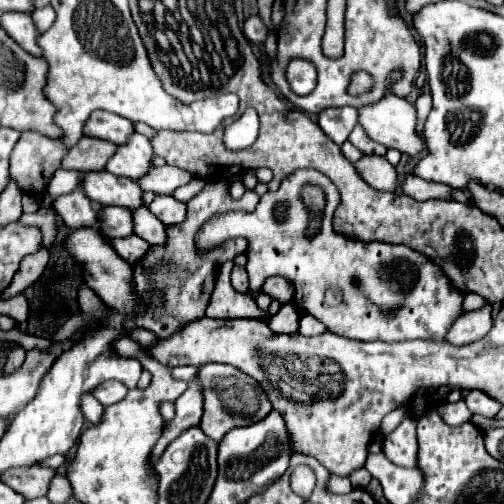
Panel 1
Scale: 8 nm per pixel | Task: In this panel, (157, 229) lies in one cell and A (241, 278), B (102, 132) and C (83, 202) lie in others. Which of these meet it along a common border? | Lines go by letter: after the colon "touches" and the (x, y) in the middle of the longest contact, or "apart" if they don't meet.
A: apart
B: apart
C: apart

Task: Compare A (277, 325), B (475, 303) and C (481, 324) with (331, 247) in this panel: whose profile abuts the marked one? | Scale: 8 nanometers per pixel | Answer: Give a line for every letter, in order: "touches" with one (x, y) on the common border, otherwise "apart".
A: touches (297, 307)
B: touches (462, 304)
C: touches (453, 322)

